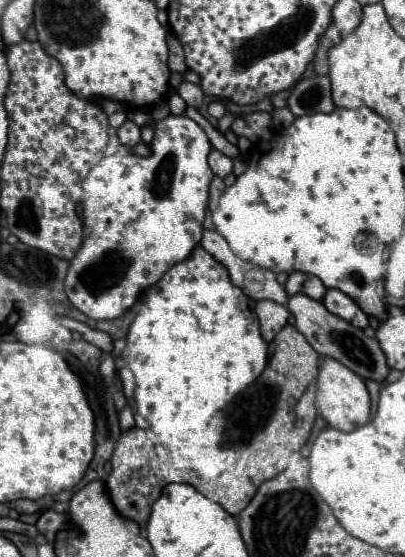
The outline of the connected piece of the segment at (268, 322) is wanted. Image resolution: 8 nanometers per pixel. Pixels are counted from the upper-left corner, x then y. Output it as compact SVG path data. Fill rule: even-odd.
M259 301L255 307L255 313L261 323L261 335L267 343L273 341L273 337L287 325L289 311L285 305L275 305L273 301Z

